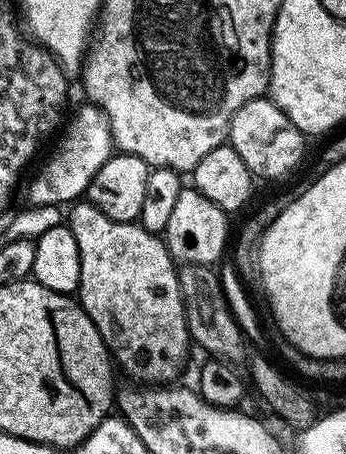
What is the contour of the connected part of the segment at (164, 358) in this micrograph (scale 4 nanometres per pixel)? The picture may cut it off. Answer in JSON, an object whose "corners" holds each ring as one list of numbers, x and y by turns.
{"corners":[[88,201,74,202,68,208,67,225,81,254,79,305,105,338,105,345,112,358,118,364,121,362,131,374,145,379,141,381,176,380,173,378,181,371,181,362,191,348,191,340,185,320,185,306,181,300,181,286,177,280,178,268,168,247,154,232,141,226,140,222,120,223,109,219]]}

